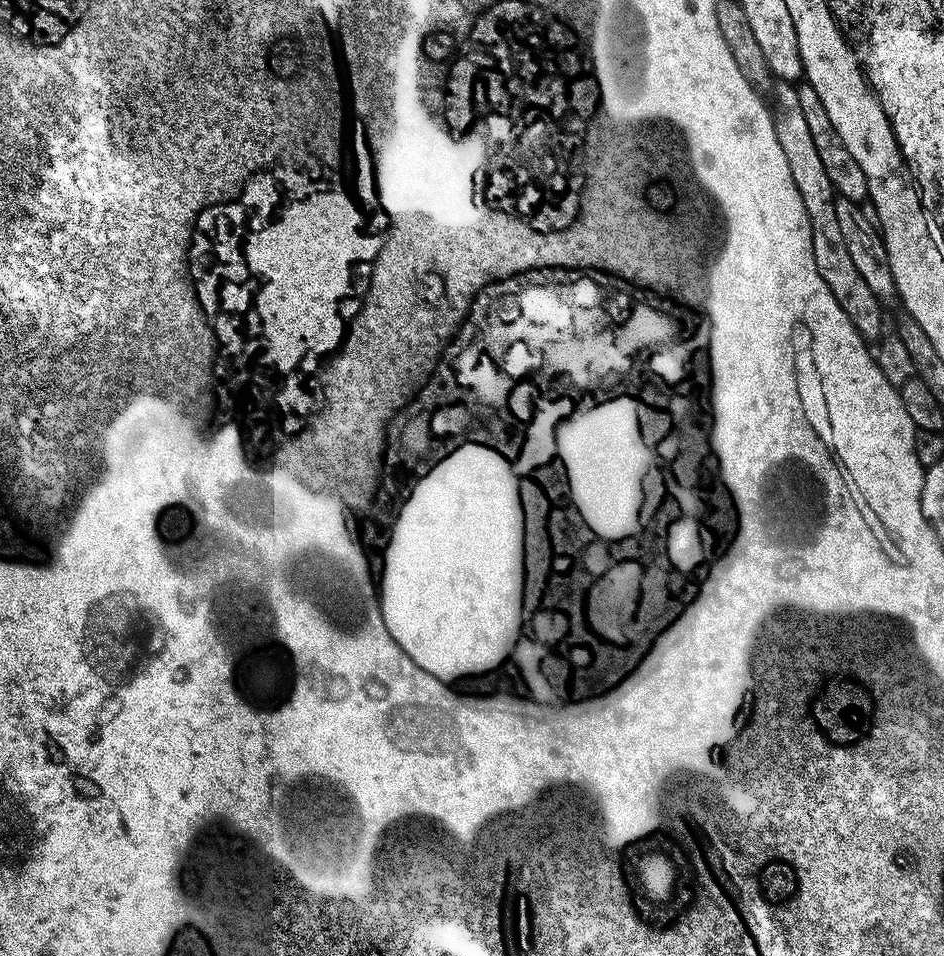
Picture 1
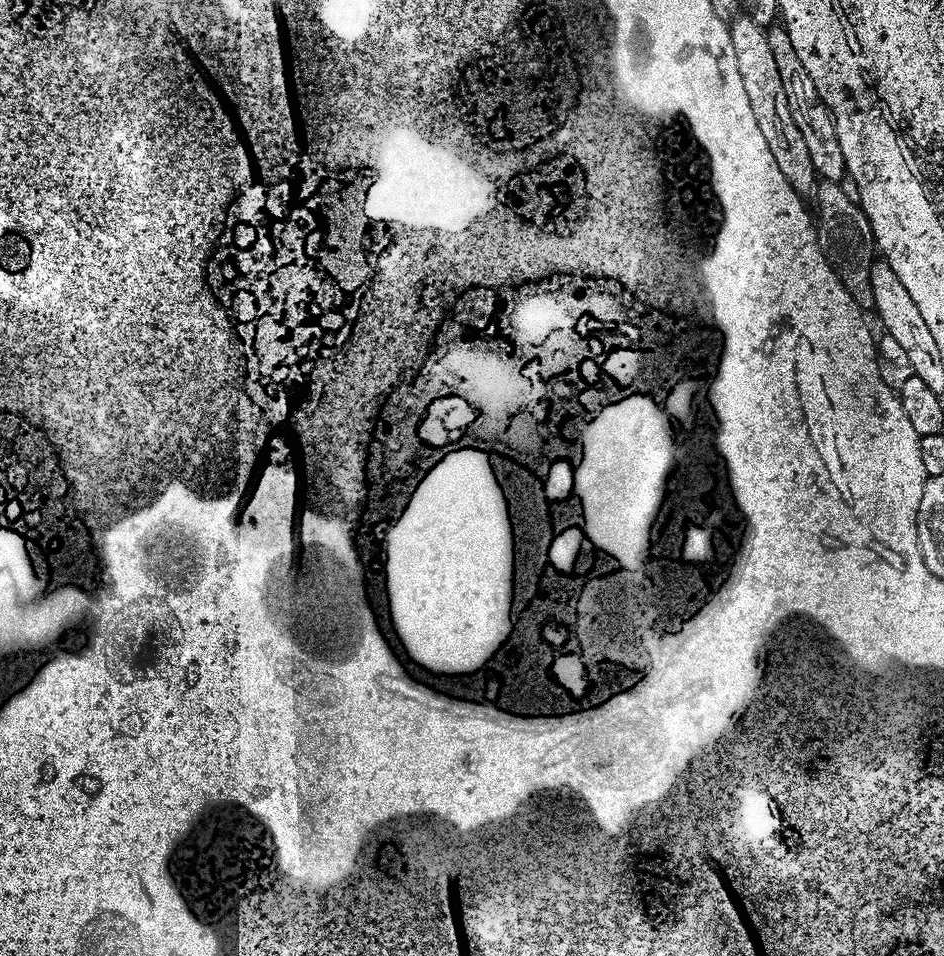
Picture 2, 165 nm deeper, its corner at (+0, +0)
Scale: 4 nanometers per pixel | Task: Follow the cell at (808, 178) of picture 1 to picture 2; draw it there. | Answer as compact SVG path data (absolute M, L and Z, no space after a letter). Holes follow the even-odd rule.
M737 15L730 24L730 48L734 53L736 69L742 78L742 90L746 90L746 98L752 111L752 123L758 126L762 138L766 138L766 146L770 146L770 154L774 158L778 170L782 170L782 174L788 179L789 186L795 192L807 194L812 188L812 183L817 183L818 177L814 169L812 169L810 154L806 150L806 142L802 142L802 134L796 128L793 109L791 107L788 109L787 102L783 100L784 84L780 81L779 70L776 69L776 56L772 53L772 48L768 45L767 38L760 33L760 29L762 29L761 25L754 21L751 15Z

